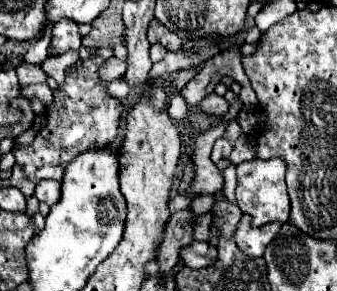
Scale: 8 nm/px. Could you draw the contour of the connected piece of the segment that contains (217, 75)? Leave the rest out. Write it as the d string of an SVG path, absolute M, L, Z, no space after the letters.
M232 46L230 50L224 50L220 54L216 54L214 58L210 58L204 68L198 72L198 76L188 82L188 86L182 90L182 96L188 104L200 104L200 100L208 94L214 92L216 84L224 78L224 76L230 76L234 78L242 90L240 90L240 100L246 104L246 106L252 106L256 108L258 106L258 98L250 86L250 80L246 78L244 74L244 68L242 68L242 52L238 46Z

